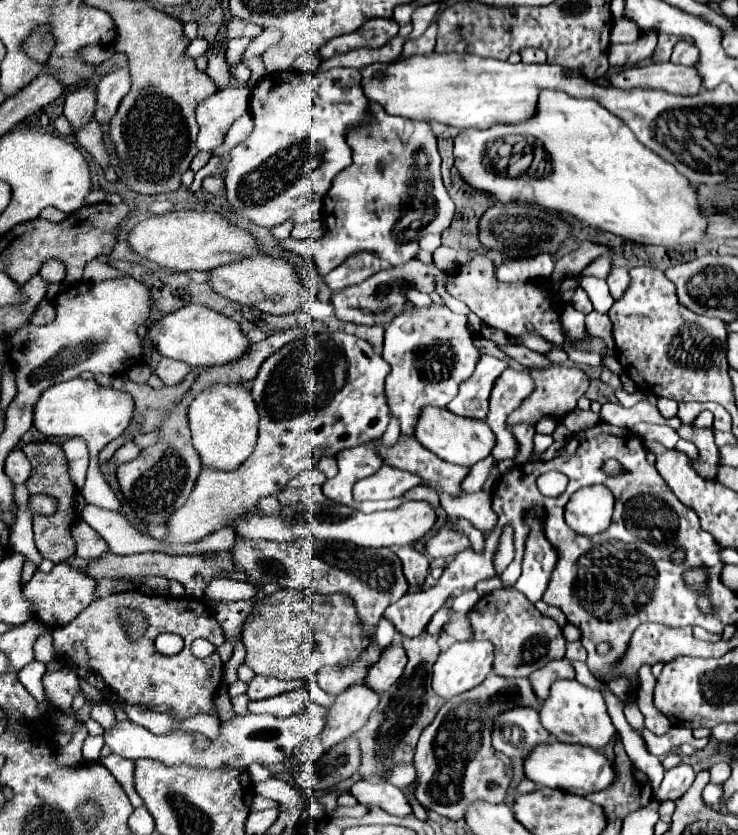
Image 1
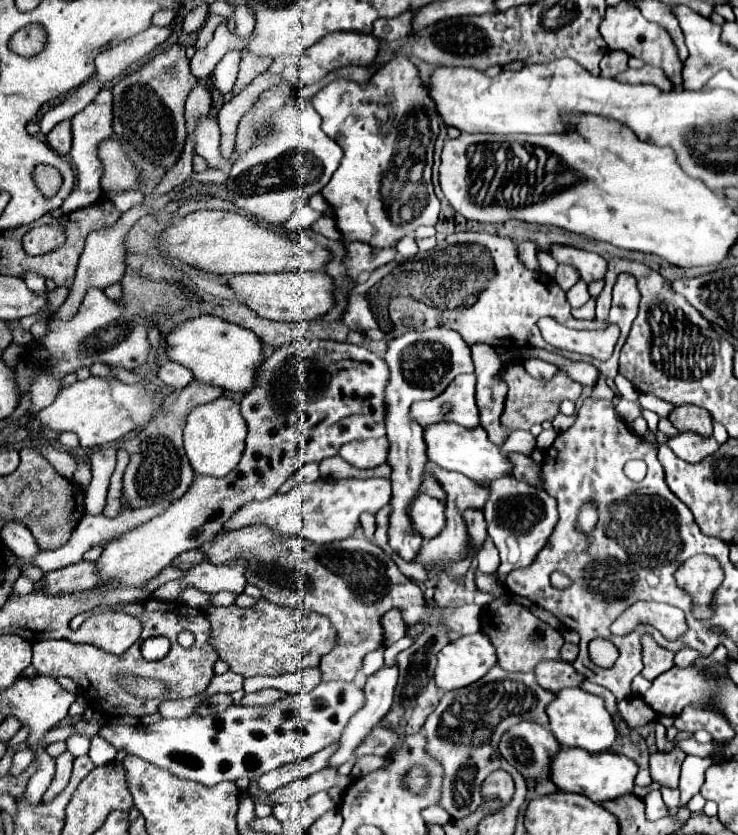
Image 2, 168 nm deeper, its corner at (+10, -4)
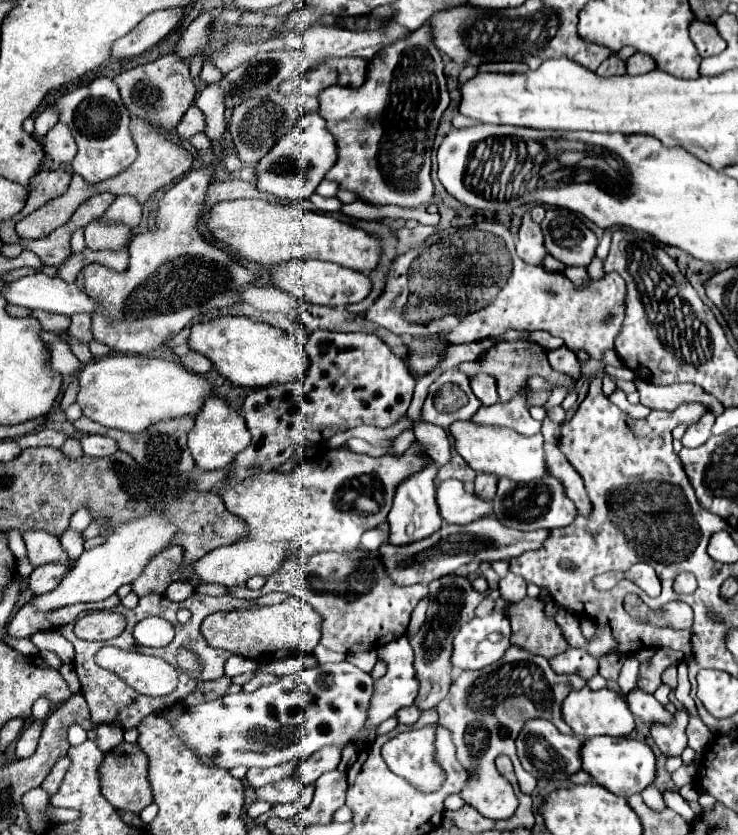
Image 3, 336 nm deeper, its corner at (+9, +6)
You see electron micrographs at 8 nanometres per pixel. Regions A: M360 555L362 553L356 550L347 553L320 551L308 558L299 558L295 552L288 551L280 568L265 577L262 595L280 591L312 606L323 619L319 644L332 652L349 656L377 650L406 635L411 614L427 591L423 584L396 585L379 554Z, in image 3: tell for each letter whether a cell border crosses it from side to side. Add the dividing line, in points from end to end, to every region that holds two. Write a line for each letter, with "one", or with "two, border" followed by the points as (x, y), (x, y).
A: one

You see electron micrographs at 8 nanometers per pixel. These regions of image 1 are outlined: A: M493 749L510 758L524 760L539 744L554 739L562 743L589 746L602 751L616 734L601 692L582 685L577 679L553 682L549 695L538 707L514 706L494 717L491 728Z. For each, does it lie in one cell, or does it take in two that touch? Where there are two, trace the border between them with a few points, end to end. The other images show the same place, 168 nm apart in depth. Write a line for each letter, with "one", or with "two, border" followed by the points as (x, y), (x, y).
A: two, border (537, 707), (540, 723), (553, 738)

